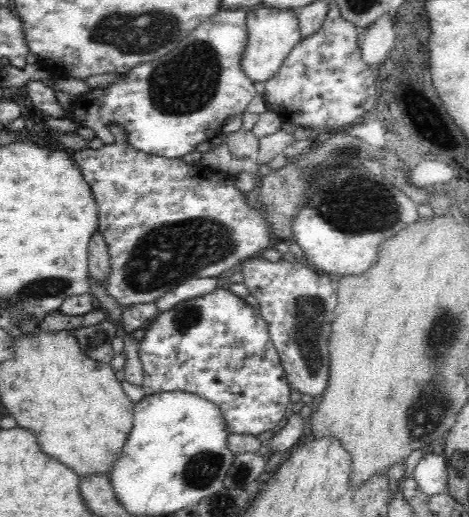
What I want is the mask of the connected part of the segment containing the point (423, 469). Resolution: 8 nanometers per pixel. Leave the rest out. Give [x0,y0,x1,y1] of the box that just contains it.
[412,452,447,495]

